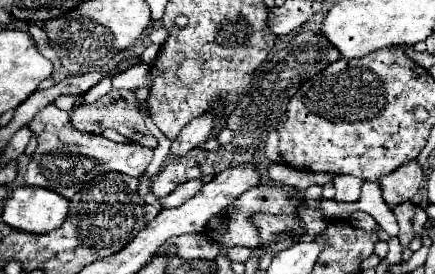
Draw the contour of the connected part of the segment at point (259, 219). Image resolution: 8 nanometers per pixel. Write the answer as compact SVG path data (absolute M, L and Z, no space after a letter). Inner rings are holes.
M254 213L252 217L258 235L260 235L260 243L258 247L264 247L268 243L272 243L276 237L288 233L294 239L302 237L306 233L306 227L302 223L302 219L298 219L296 215L266 215L266 213Z

